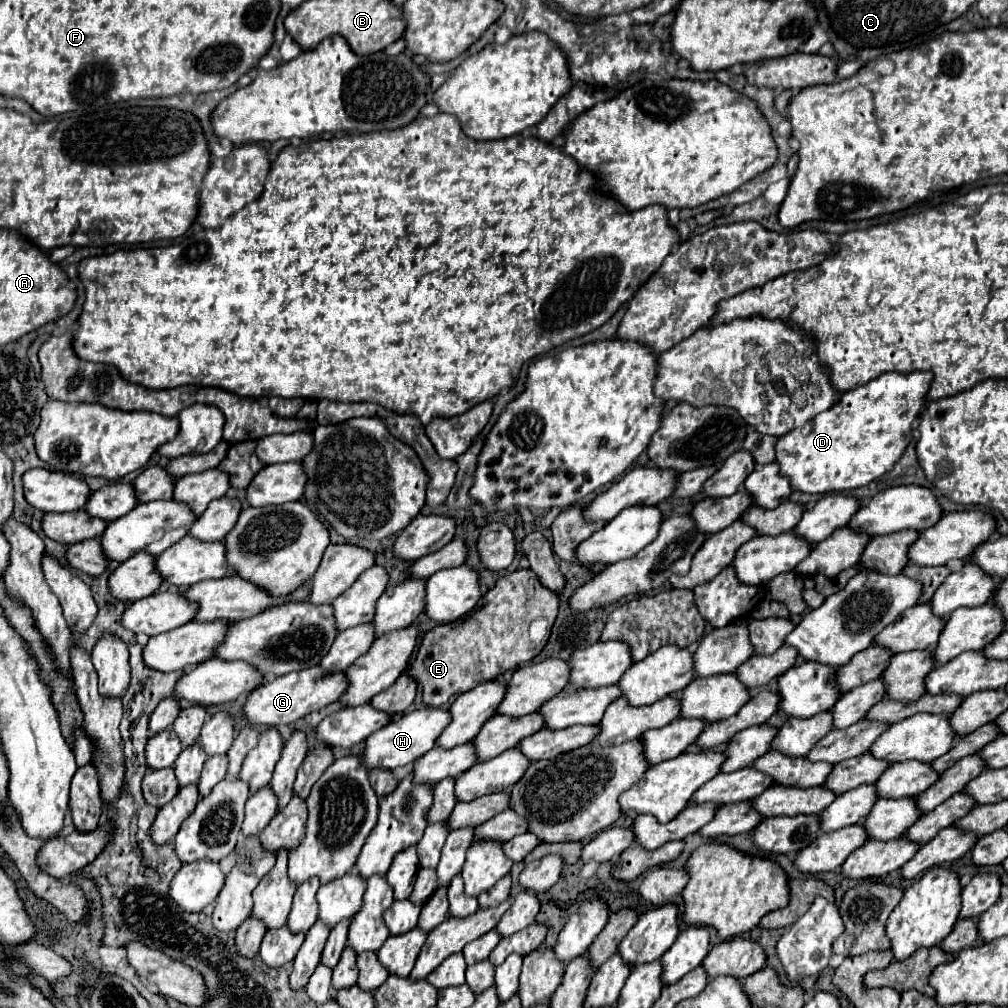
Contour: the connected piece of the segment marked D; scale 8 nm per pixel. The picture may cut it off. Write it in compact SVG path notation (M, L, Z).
M917 371L917 375L881 375L881 379L873 379L873 383L867 383L865 387L847 391L845 395L841 395L841 401L835 407L823 411L821 415L805 423L805 427L797 427L779 437L775 447L775 461L779 463L781 473L789 475L793 489L805 493L831 493L863 487L883 473L891 471L911 441L913 421L921 415L927 403L925 391L929 391L931 381L933 375L929 375L929 371Z

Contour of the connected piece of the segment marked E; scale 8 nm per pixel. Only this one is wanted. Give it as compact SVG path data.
M517 569L503 575L495 587L485 593L485 599L485 605L475 607L467 619L437 625L425 633L417 659L405 673L423 685L423 699L427 705L441 707L451 695L465 693L481 681L493 681L505 671L531 661L545 647L547 639L539 643L531 639L529 625L545 615L549 629L559 609L559 595L543 587L531 569Z

